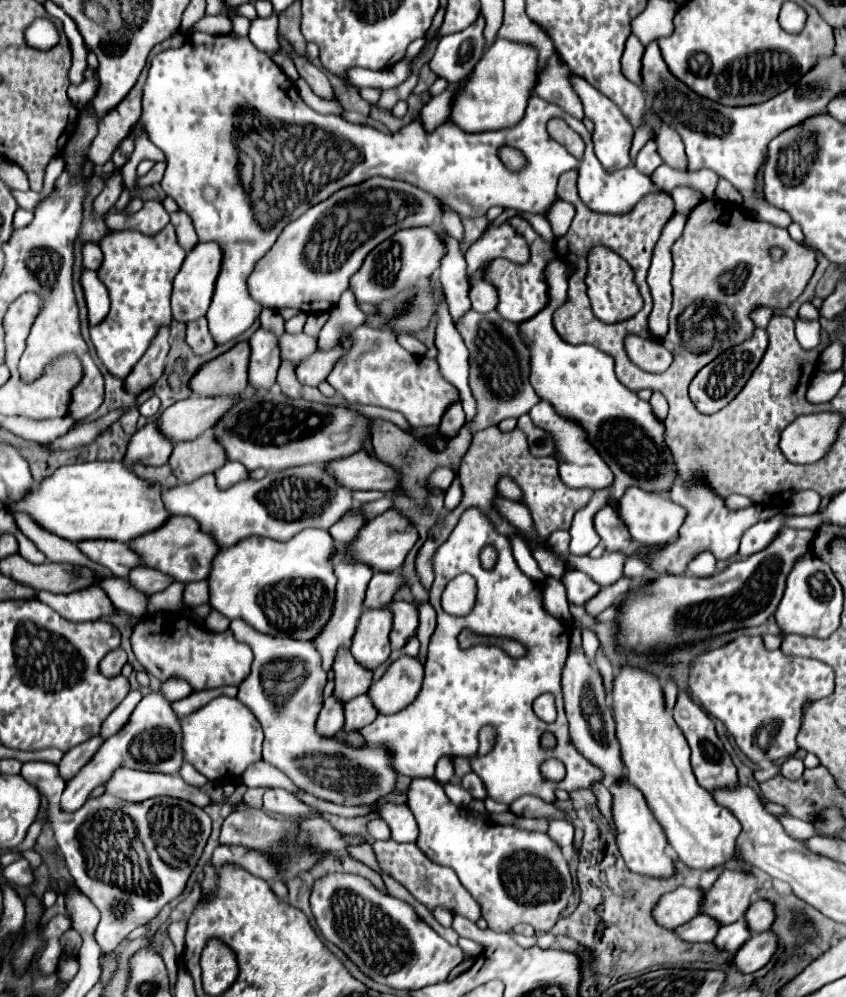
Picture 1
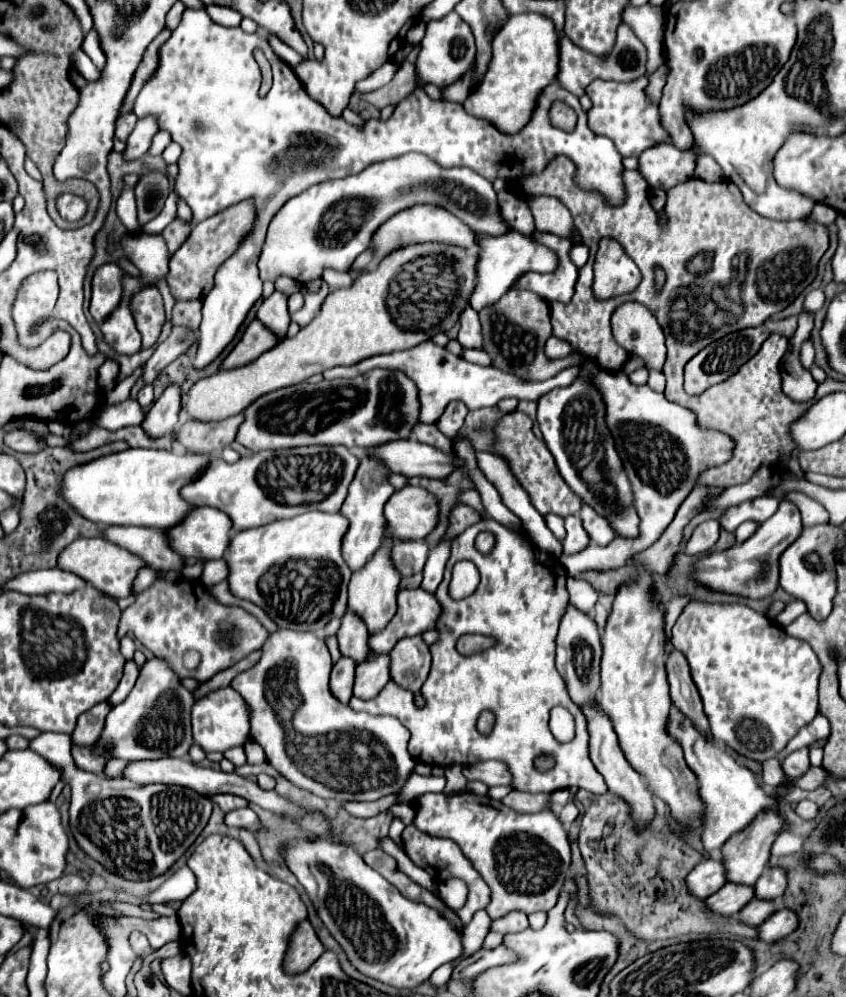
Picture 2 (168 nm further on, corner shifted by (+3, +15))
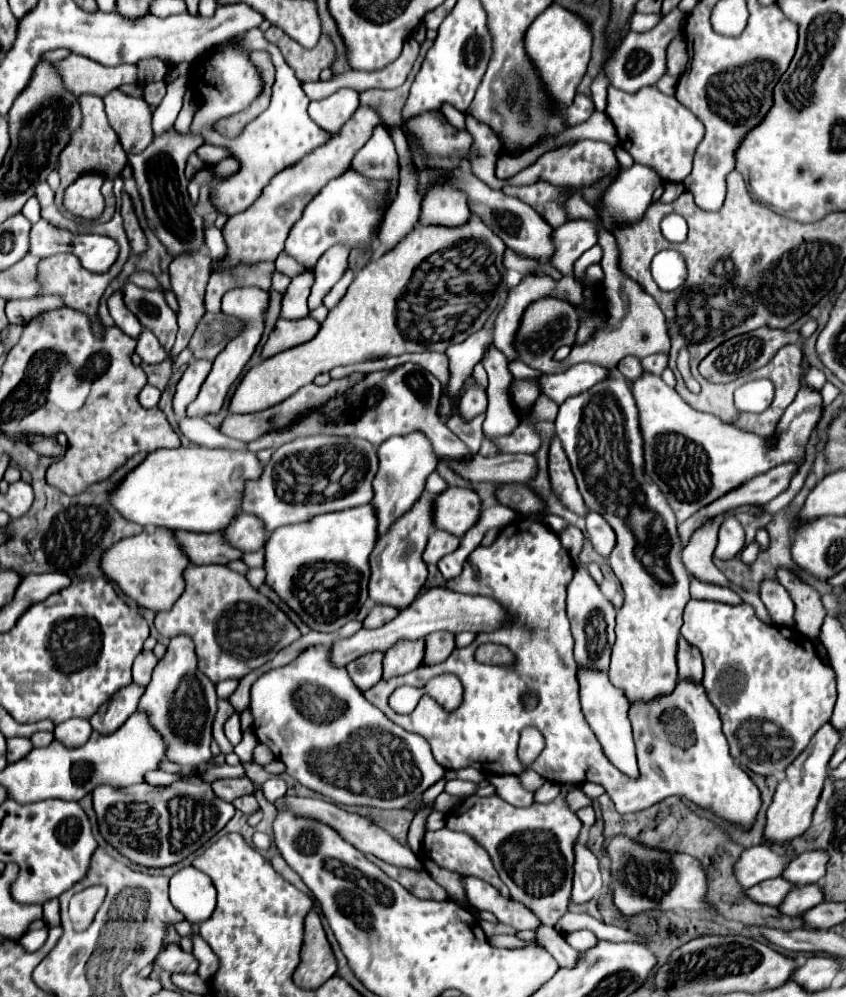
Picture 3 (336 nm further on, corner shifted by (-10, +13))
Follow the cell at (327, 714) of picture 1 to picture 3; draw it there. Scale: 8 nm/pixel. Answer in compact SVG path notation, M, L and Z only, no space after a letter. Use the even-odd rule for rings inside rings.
M372 653L372 655L362 655L360 659L352 661L346 665L346 671L350 679L354 681L360 691L368 691L372 685L376 685L382 677L382 653Z

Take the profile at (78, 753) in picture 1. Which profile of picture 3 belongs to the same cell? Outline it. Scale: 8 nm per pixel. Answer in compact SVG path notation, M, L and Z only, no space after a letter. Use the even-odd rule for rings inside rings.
M130 683L128 687L124 687L124 691L112 695L112 699L104 707L100 707L96 715L92 715L92 729L100 735L110 735L112 731L118 731L122 723L136 711L142 693L144 687L136 687L134 683Z

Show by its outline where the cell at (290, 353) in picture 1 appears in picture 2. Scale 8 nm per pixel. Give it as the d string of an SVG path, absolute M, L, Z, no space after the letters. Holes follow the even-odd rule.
M319 279L319 281L311 281L307 285L301 285L301 293L303 293L305 303L297 313L291 315L291 319L297 321L301 327L305 327L317 315L323 299L329 293L329 287L327 287L327 283L323 279Z

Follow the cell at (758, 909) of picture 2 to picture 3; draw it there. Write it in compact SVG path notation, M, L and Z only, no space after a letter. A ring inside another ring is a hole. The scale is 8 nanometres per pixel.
M804 885L804 887L794 887L784 901L778 905L778 911L782 915L788 917L800 917L804 911L808 911L810 907L818 905L820 901L824 901L822 891L818 885Z

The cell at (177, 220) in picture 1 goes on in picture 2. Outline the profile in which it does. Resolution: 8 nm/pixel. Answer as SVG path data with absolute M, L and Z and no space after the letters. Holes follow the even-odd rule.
M175 219L173 223L169 223L165 229L163 229L163 239L167 241L167 251L173 255L175 249L179 249L179 245L189 237L191 233L191 225L181 221L181 219Z

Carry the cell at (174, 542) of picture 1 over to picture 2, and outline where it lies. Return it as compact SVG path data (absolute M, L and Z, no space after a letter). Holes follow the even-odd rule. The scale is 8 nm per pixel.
M197 507L193 509L183 523L175 525L173 529L167 531L171 537L171 547L185 559L199 559L199 561L209 561L209 559L223 559L227 545L231 543L231 519L213 507Z

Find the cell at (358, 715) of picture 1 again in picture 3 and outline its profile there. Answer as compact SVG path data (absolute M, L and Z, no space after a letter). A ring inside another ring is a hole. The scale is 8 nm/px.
M424 639L408 641L408 643L396 643L396 647L392 647L384 653L382 679L388 681L392 677L406 675L408 671L420 667L422 655L424 655Z

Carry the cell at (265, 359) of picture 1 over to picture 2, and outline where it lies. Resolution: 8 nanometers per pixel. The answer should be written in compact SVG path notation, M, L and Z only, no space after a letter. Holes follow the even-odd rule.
M275 291L271 297L263 299L263 303L257 311L257 319L263 321L273 333L283 337L291 323L291 315L287 309L287 295Z

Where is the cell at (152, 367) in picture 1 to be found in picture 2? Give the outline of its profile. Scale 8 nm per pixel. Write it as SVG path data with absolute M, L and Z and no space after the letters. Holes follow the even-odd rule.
M155 285L145 287L139 293L135 293L135 297L131 297L131 313L143 337L143 347L153 347L165 323L161 293L157 291Z

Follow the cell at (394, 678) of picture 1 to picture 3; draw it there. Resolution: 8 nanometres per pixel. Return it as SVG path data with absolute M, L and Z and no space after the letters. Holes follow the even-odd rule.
M446 631L432 633L426 637L426 649L424 649L424 661L422 665L438 665L450 657L454 651L454 635L448 635Z

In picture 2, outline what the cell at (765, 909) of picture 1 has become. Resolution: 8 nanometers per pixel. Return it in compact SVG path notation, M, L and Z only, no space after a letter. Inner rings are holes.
M767 867L759 881L755 883L757 899L777 899L785 893L787 887L787 869Z

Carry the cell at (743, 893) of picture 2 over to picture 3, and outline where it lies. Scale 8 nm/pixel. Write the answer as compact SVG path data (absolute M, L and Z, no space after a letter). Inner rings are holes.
M776 877L776 879L766 879L766 881L758 883L756 887L750 887L746 891L746 895L754 903L776 907L776 905L780 905L780 899L784 899L784 895L790 889L792 889L792 885L788 881L784 881L782 877Z

